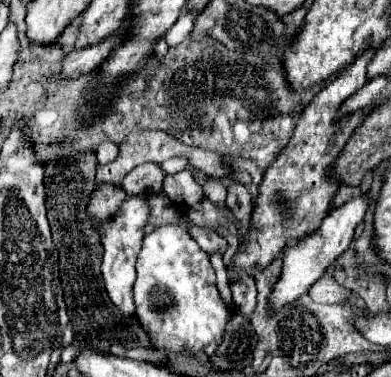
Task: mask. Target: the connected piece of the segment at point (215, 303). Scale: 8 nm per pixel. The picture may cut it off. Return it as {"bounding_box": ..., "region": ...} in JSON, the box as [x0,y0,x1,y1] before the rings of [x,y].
{"bounding_box":[136,224,228,352],"region":[[[176,224],[154,228],[142,242],[136,274],[136,316],[160,350],[198,352],[210,342],[222,342],[228,308],[216,288],[216,274],[208,254],[200,250],[186,228]]]}

